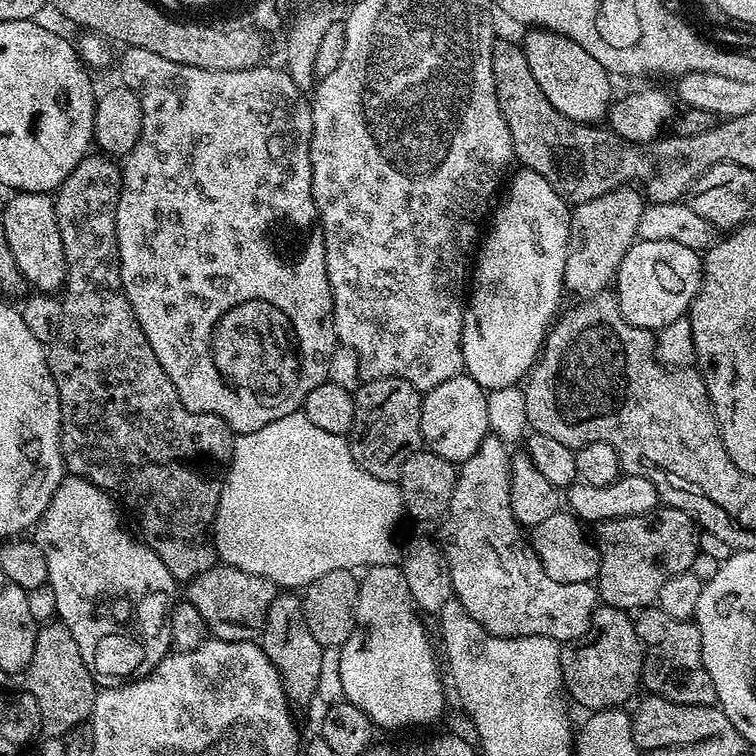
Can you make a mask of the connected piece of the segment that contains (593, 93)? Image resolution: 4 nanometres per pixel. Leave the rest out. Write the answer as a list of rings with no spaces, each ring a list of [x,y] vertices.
[[[532,28],[525,32],[528,33],[525,34],[524,40],[522,39],[522,47],[526,54],[526,63],[530,66],[530,74],[534,74],[538,86],[542,86],[542,94],[550,98],[554,110],[566,114],[566,118],[579,124],[599,125],[607,117],[608,109],[611,108],[614,99],[613,77],[602,66],[602,62],[598,62],[598,58],[593,58],[589,52],[582,50],[578,42],[557,32],[551,32],[549,28]]]

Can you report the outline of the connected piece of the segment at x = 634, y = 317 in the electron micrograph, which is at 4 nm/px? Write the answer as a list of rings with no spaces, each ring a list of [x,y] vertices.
[[[637,239],[636,243],[630,246],[630,250],[626,250],[626,258],[622,258],[622,262],[618,266],[614,281],[614,295],[622,310],[622,318],[626,318],[626,322],[639,328],[659,330],[662,326],[674,322],[674,318],[687,313],[703,280],[704,266],[701,253],[697,249],[682,246],[679,242]]]

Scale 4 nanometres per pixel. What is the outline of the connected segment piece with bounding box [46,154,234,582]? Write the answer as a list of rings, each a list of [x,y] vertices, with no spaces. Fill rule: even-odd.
[[[89,154],[82,158],[82,162],[78,162],[78,166],[74,166],[74,170],[70,170],[70,174],[54,193],[58,234],[62,234],[62,250],[66,258],[66,278],[62,289],[61,326],[58,328],[57,337],[54,338],[51,344],[47,345],[46,351],[48,354],[48,369],[54,378],[54,386],[58,386],[60,449],[62,450],[65,469],[71,475],[80,476],[83,480],[88,480],[94,486],[98,486],[113,497],[118,498],[119,503],[125,509],[128,507],[132,511],[133,518],[136,519],[137,526],[140,527],[140,532],[138,531],[139,539],[147,544],[150,550],[154,550],[154,554],[158,554],[158,558],[162,558],[166,570],[170,570],[170,574],[175,580],[187,582],[198,578],[198,574],[206,574],[206,570],[216,567],[218,563],[215,547],[209,543],[209,540],[212,523],[216,520],[220,495],[224,489],[224,476],[228,473],[229,466],[232,465],[234,433],[222,418],[218,418],[214,414],[191,412],[186,410],[186,406],[182,406],[182,398],[178,398],[178,390],[174,390],[170,378],[166,378],[166,370],[162,370],[158,358],[154,358],[154,350],[150,350],[150,342],[146,342],[146,334],[142,334],[142,326],[126,298],[122,278],[120,277],[116,211],[118,210],[118,198],[121,190],[121,165],[111,156]]]

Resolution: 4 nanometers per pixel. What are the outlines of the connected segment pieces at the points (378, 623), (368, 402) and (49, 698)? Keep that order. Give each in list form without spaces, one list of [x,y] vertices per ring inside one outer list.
[[[379,564],[373,568],[367,569],[359,577],[360,589],[358,590],[358,602],[356,603],[356,621],[354,622],[354,630],[350,634],[350,638],[346,638],[346,642],[341,644],[340,654],[341,662],[338,663],[338,673],[341,675],[341,690],[343,699],[347,703],[358,706],[358,710],[362,710],[362,714],[366,714],[372,719],[373,725],[377,729],[380,728],[412,728],[415,724],[432,724],[444,712],[444,684],[440,681],[440,672],[436,669],[436,652],[432,649],[432,640],[428,637],[428,632],[424,629],[421,613],[418,611],[416,603],[412,601],[410,594],[410,586],[406,586],[406,578],[403,571],[399,567],[390,564]]]
[[[387,376],[366,380],[354,392],[354,422],[346,437],[346,446],[352,455],[352,463],[362,466],[366,474],[393,482],[399,481],[406,458],[421,451],[422,393],[402,378]]]
[[[48,622],[37,631],[34,654],[26,669],[27,676],[26,692],[38,702],[41,730],[45,737],[62,738],[71,728],[91,717],[98,684],[86,662],[82,662],[82,653],[78,651],[78,642],[74,642],[74,634],[70,634],[64,624]]]

